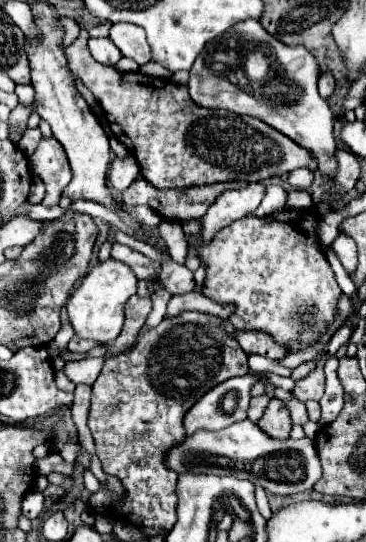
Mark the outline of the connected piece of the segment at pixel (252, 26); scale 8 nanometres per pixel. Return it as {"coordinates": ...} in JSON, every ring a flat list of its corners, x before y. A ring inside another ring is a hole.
{"coordinates":[[252,20,250,24,244,22,240,26,234,26,230,30,232,36,238,36,242,40,242,50,244,50,244,80,242,82,232,82,230,78,224,78,224,74,218,74,210,68,210,54,208,48,210,44,204,48,204,52,198,56,198,60,194,62,192,70,190,70,190,96,198,106,204,108,224,108,228,112,240,114,240,116,252,116,258,118,262,122,266,122,268,126,272,126,274,130,286,134,288,138,292,138,296,144,300,144,302,148,310,150,312,156,318,160,318,172,324,176,324,190,332,190,334,186,334,176,336,176,336,138,334,138,334,116,332,110,328,106,328,102,318,94,316,82,320,76,320,68,314,56,310,56,310,52,306,52,304,46,286,46,280,40,276,40,274,36,270,36,256,20],[270,68,282,68,278,74]]}

